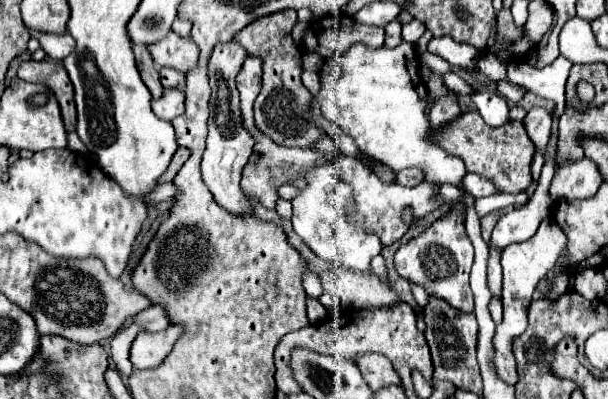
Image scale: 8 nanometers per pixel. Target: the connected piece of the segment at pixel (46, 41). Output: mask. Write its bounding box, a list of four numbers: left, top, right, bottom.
[30,29,76,61]

